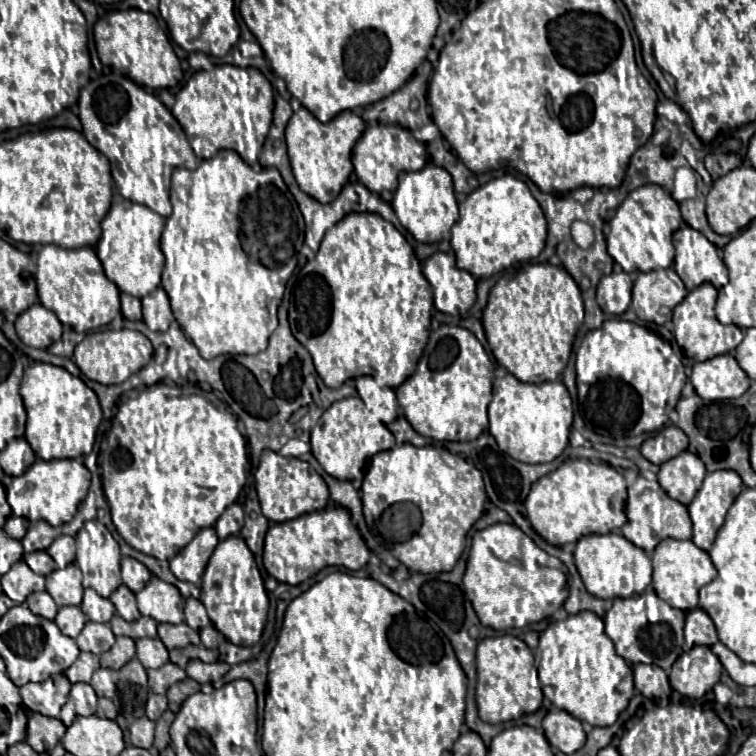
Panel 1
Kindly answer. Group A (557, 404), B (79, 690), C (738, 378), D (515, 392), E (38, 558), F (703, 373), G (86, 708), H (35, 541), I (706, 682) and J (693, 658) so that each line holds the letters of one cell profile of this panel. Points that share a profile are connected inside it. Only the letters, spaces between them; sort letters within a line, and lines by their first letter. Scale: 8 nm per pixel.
A D
B G
C F
E
H
I J

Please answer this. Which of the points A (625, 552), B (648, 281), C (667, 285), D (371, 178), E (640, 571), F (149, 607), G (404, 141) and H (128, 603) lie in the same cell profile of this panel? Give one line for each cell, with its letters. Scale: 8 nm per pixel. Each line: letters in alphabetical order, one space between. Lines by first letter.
A E
B C
D G
F
H

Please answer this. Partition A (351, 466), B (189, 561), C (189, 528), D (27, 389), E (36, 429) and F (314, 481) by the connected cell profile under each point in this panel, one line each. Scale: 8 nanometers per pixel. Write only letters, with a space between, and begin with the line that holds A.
A
B
C
D E
F

